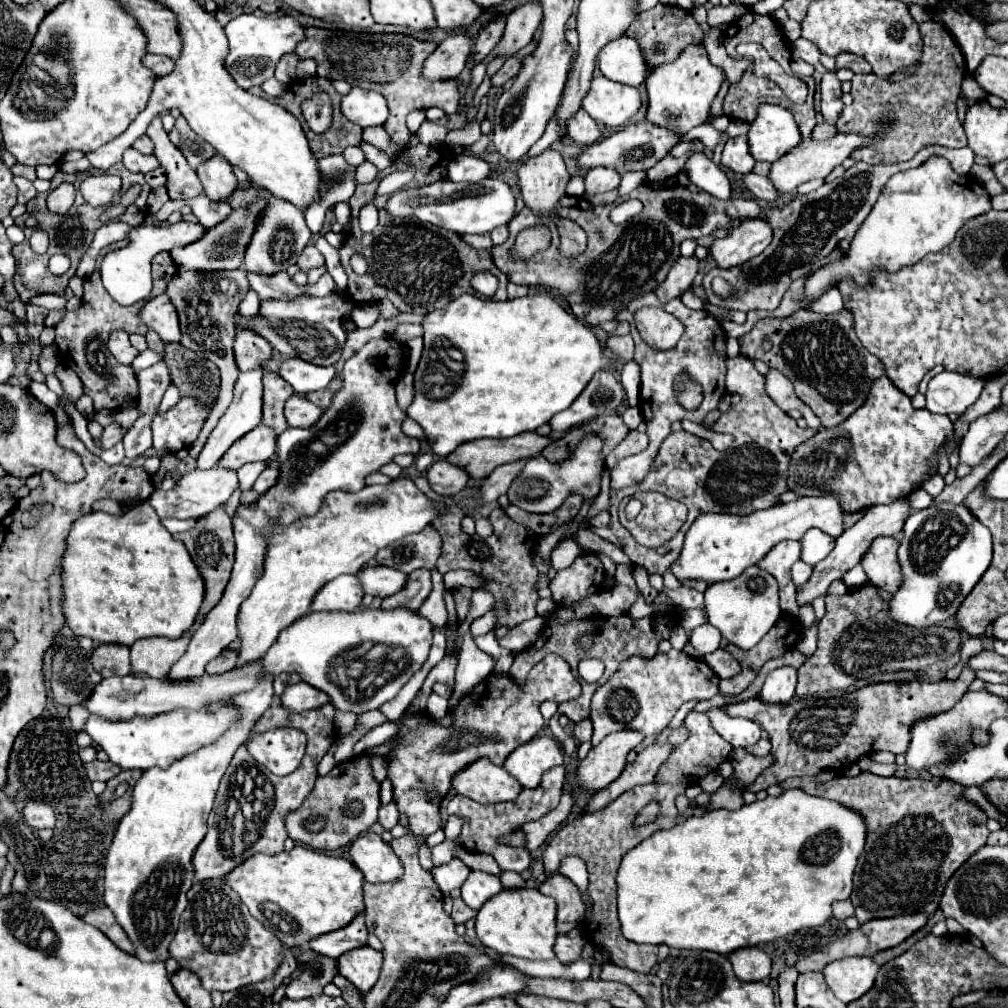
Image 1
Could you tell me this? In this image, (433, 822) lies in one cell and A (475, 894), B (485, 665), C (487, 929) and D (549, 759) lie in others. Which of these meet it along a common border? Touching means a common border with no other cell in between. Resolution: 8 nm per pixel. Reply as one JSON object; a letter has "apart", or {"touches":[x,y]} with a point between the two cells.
{"A":"apart","B":{"touches":[470,691]},"C":"apart","D":{"touches":[518,745]}}

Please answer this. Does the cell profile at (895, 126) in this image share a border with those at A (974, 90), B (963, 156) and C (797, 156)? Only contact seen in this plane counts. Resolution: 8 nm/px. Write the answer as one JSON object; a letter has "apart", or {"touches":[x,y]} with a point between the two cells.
{"A":{"touches":[961,84]},"B":{"touches":[955,147]},"C":{"touches":[860,136]}}

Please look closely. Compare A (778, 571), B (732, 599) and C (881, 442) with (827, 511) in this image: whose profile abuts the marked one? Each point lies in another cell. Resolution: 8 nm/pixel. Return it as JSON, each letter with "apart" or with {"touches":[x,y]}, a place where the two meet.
{"A":{"touches":[776,545]},"B":{"touches":[733,578]},"C":{"touches":[828,491]}}

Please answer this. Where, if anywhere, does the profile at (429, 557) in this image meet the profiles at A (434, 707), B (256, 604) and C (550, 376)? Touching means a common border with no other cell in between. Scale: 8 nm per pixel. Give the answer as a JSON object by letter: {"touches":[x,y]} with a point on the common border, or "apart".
{"A":"apart","B":{"touches":[401,538]},"C":"apart"}

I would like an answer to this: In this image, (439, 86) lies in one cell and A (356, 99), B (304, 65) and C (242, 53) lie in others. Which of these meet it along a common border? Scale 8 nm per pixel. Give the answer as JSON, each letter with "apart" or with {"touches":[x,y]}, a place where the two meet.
{"A":{"touches":[380,94]},"B":{"touches":[314,60]},"C":{"touches":[299,40]}}

